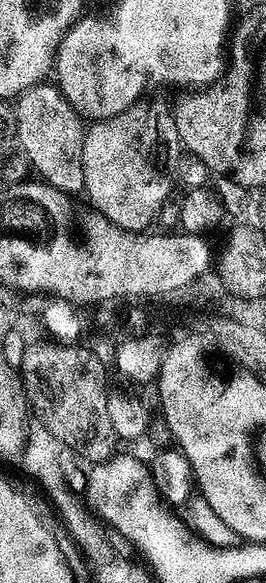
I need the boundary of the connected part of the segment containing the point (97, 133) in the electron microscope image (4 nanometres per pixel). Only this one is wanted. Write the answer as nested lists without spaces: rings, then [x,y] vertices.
[[[144,98],[129,106],[114,118],[91,123],[85,131],[81,143],[80,161],[83,164],[84,192],[95,211],[108,221],[129,232],[147,231],[151,223],[159,217],[161,206],[169,201],[171,188],[174,188],[173,172],[175,162],[182,153],[177,122],[171,107]]]

